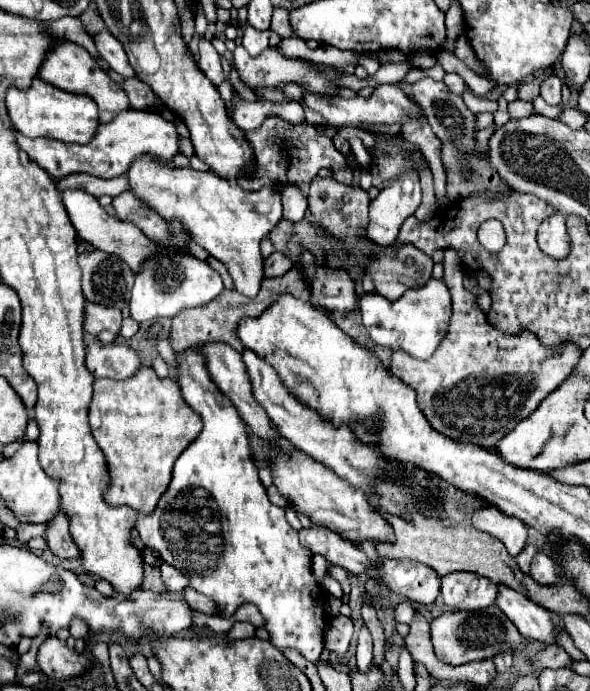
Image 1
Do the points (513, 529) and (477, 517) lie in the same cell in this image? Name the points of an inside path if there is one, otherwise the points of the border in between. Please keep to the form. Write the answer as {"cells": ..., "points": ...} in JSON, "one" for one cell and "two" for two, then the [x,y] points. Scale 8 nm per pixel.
{"cells":"one","points":[[495,528]]}

